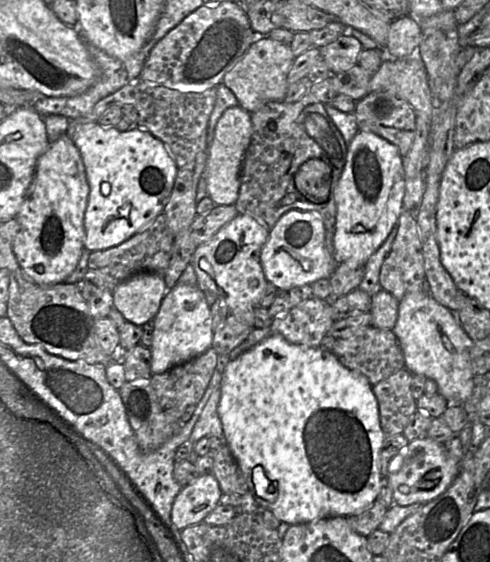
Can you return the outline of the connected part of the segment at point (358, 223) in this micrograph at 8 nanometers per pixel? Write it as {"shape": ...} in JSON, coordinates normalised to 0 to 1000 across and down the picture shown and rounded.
{"shape":[[[733,233],[708,260],[706,290],[682,340],[686,395],[684,468],[743,473],[784,432],[822,372],[827,310],[812,263],[755,235]]]}

